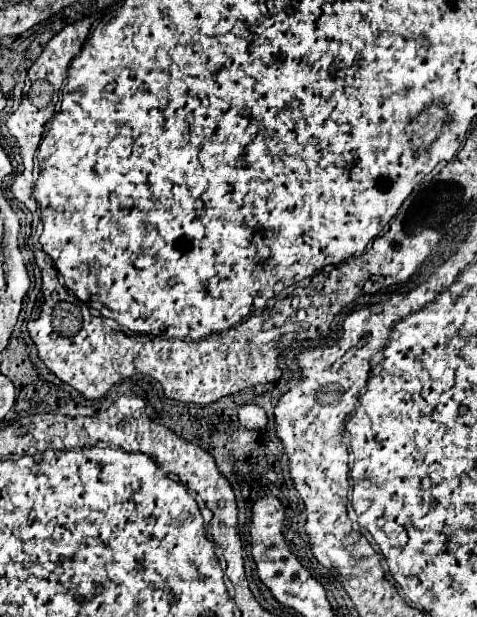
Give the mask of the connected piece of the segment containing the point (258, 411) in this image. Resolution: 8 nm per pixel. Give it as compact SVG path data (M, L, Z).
M245 404L239 410L239 422L249 430L261 430L267 424L265 410L255 404Z

